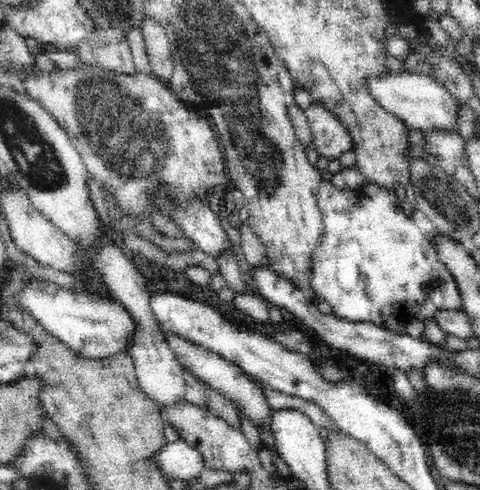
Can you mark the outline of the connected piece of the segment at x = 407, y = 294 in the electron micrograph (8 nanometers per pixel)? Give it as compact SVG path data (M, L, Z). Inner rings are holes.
M323 179L319 188L317 201L319 201L319 209L321 209L321 215L323 215L323 223L325 223L325 231L327 231L327 234L325 234L325 238L323 238L324 242L322 243L322 246L314 255L314 278L312 279L311 289L315 291L314 294L316 294L317 299L325 300L329 303L333 311L332 314L336 318L344 319L351 323L371 323L385 328L385 322L387 322L391 316L402 319L410 316L417 318L419 322L423 323L424 321L434 320L435 316L440 311L463 311L463 299L461 298L462 294L460 293L454 274L452 274L452 272L448 270L446 264L440 260L438 248L432 244L431 239L419 230L419 227L417 227L417 224L411 217L409 218L409 216L406 216L403 213L401 201L393 189L383 188L382 186L377 186L374 183L367 182L365 186L363 186L363 190L359 192L357 190L354 191L351 187L347 186L345 188L337 188L337 186L334 186L331 181L329 182ZM433 278L441 278L441 281L444 283L444 288L429 290L429 292L424 295L423 282L425 281L425 284L429 284Z

